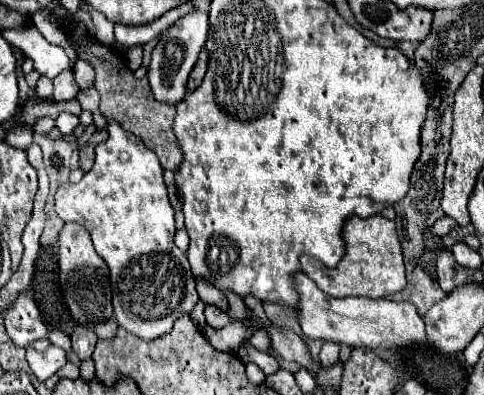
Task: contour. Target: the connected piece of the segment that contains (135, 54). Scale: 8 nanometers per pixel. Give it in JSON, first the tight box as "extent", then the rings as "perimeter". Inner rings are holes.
{"extent":[127,47,143,71],"perimeter":[[[142,47],[131,48],[127,53],[128,65],[132,71],[137,70],[142,64],[143,49]]]}

